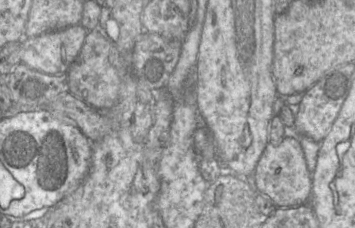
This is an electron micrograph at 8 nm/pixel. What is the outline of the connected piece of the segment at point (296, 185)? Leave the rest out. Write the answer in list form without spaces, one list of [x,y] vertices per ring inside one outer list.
[[[290,131],[280,143],[267,143],[258,160],[253,177],[257,192],[269,198],[276,208],[298,206],[310,201],[312,173],[307,168],[301,143]]]

